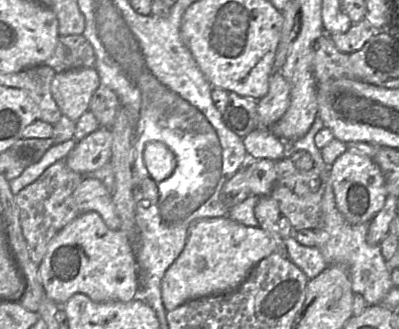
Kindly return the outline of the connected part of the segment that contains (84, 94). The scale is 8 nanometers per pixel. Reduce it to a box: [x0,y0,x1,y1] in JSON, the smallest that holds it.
[51,68,100,123]

